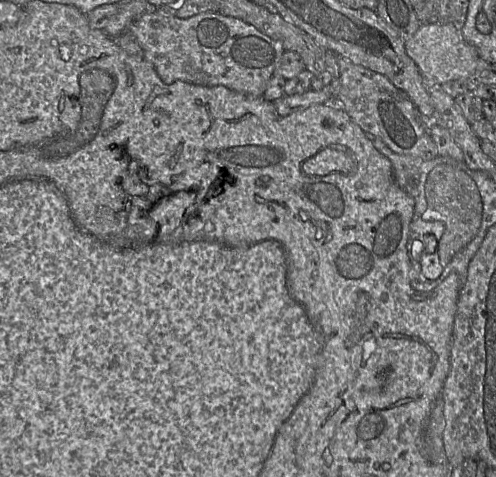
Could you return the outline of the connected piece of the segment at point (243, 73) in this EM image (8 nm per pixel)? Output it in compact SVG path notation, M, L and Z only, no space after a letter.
M153 8L137 17L128 29L142 48L143 58L153 65L165 84L183 81L207 87L222 85L251 97L263 95L285 51L281 41L270 38L241 19L218 12L204 12L188 18L178 18Z

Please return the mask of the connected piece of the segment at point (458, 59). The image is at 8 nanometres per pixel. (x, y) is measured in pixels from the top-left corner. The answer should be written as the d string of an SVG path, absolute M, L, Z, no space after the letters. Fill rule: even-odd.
M453 23L422 24L404 45L407 55L415 62L422 76L440 85L457 79L468 79L472 82L479 53L462 37L460 29Z

